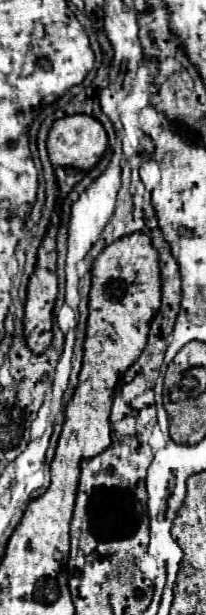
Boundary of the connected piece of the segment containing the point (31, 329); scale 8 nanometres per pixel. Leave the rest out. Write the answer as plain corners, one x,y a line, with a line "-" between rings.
45,236
39,254
37,254
37,266
33,276
29,278
27,298
25,303
25,340
33,354
43,354
53,338
53,306
57,296
57,274
55,274
55,262
57,262
57,248
55,248
57,236

